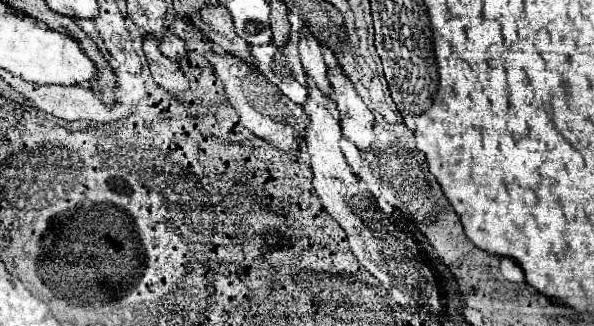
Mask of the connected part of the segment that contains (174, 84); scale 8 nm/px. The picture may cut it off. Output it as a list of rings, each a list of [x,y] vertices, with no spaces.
[[[144,34],[144,42],[142,42],[142,50],[144,56],[148,60],[152,78],[170,94],[180,94],[188,88],[188,80],[184,78],[184,72],[178,68],[178,64],[174,60],[170,60],[168,56],[164,56],[158,48],[158,40],[154,40],[152,36]]]

